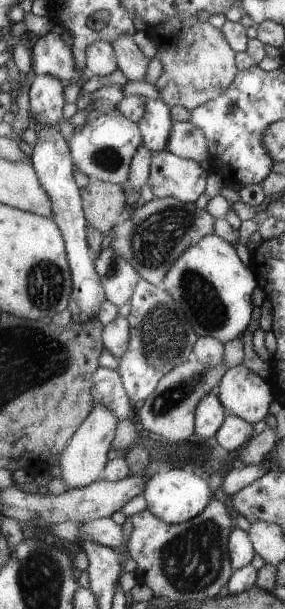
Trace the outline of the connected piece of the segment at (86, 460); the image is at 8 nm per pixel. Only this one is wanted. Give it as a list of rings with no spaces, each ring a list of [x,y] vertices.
[[[93,404],[89,416],[78,426],[77,432],[70,438],[66,449],[59,456],[59,470],[61,470],[59,479],[67,489],[87,486],[101,478],[102,470],[108,461],[105,454],[111,448],[117,424],[118,420],[107,408],[103,408],[101,404]]]

